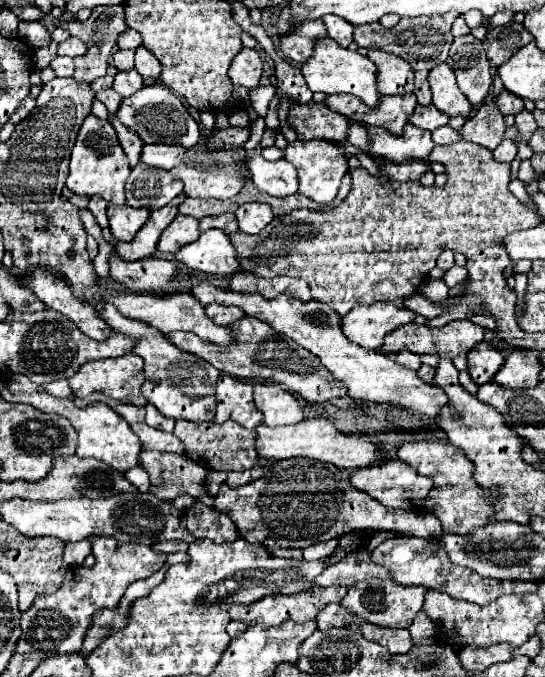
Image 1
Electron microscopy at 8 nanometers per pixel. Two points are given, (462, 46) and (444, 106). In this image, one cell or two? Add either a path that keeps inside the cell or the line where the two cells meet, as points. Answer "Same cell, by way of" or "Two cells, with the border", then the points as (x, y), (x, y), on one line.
Two cells, with the border (446, 61), (448, 66), (454, 71), (459, 91), (464, 94), (468, 102), (473, 106)

